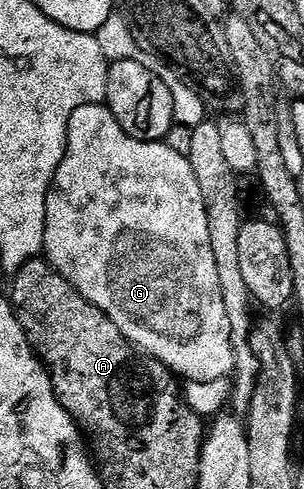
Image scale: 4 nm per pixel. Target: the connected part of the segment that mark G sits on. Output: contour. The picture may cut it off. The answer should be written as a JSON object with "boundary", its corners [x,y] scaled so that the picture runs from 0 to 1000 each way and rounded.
{"boundary":[[[293,213],[253,221],[224,249],[217,313],[184,348],[151,413],[145,524],[164,546],[188,552],[280,613],[303,618],[303,626],[326,630],[414,685],[414,693],[444,714],[536,738],[546,751],[602,779],[697,781],[701,775],[737,775],[766,763],[776,708],[757,695],[757,685],[773,675],[757,665],[757,644],[737,618],[724,552],[711,552],[711,519],[697,519],[697,479],[684,479],[684,429],[671,421],[658,372],[645,372],[622,317],[599,313],[595,319],[579,305],[556,303],[553,297],[546,290],[434,282],[395,258],[395,249],[382,249],[368,225],[345,213]]]}

